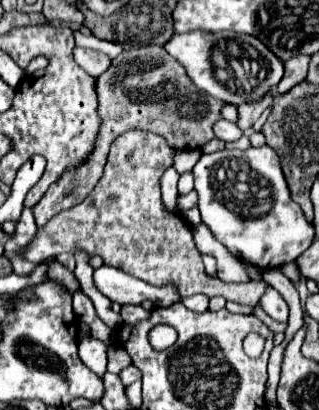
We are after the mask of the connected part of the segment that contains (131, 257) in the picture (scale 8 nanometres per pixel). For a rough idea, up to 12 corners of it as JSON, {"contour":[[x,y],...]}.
{"contour":[[127,130],[81,204],[27,246],[43,264],[101,256],[181,298],[255,306],[265,280],[207,276],[191,230],[163,210],[175,150]]}

